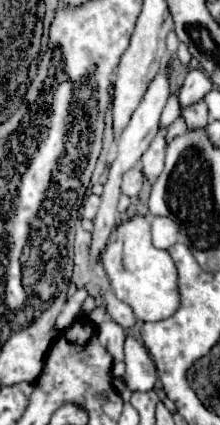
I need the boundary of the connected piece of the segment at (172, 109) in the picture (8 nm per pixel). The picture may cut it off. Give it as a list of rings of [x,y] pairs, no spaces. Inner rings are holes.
[[[174,91],[174,93],[172,93],[172,97],[168,99],[168,103],[166,103],[164,111],[162,111],[160,125],[164,125],[164,127],[168,127],[174,119],[180,117],[180,101],[178,101],[178,93],[180,93],[180,91]]]

